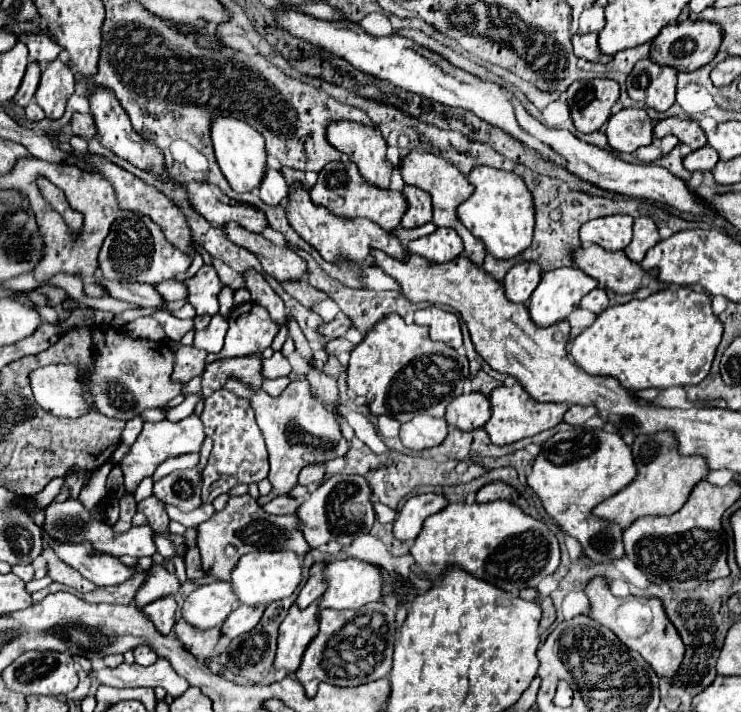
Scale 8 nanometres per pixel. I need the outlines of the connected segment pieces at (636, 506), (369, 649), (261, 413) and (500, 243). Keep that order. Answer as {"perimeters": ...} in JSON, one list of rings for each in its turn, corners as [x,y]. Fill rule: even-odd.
{"perimeters":[[[[662,431],[654,435],[638,435],[632,445],[632,455],[638,467],[638,477],[624,487],[620,493],[602,501],[594,515],[614,521],[626,529],[642,515],[672,515],[688,501],[690,491],[706,477],[708,465],[704,457],[684,457],[678,451],[678,439],[672,431]]],[[[382,601],[368,603],[358,611],[320,611],[320,633],[304,651],[302,663],[294,677],[302,683],[306,693],[316,693],[320,683],[338,687],[356,687],[382,679],[392,669],[392,647],[394,647],[394,611]]],[[[230,381],[224,385],[230,391],[238,393],[240,397],[248,397],[252,401],[252,409],[256,413],[258,427],[266,439],[266,447],[270,453],[270,473],[268,481],[272,483],[272,491],[266,497],[260,496],[258,505],[266,505],[270,497],[286,495],[294,485],[296,477],[302,467],[314,465],[314,463],[328,463],[330,459],[344,457],[350,449],[350,443],[342,437],[340,425],[336,417],[316,399],[310,395],[308,381],[292,381],[282,395],[270,397],[262,389],[258,393],[246,389],[244,385],[238,385],[238,381]]],[[[482,165],[472,169],[468,181],[474,185],[474,193],[456,209],[462,225],[468,227],[470,233],[484,243],[492,257],[512,259],[520,255],[530,245],[534,231],[534,205],[524,181],[514,173]]]]}

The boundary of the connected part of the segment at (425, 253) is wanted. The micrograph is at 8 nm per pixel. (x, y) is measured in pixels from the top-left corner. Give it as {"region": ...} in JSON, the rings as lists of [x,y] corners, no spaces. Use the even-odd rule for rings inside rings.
{"region":[[[440,227],[428,237],[420,237],[416,241],[410,241],[408,251],[418,253],[430,261],[446,263],[446,261],[460,257],[464,251],[464,245],[462,245],[462,239],[454,233],[454,229]]]}

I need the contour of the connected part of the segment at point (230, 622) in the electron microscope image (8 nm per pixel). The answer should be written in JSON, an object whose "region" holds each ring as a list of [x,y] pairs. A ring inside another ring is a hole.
{"region":[[[240,605],[236,611],[230,613],[230,617],[226,619],[224,627],[222,627],[222,633],[228,637],[228,639],[234,639],[250,629],[254,629],[264,613],[264,605]]]}

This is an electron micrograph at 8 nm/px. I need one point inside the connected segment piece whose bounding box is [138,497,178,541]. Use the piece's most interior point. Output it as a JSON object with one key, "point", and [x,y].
{"point":[153,509]}

